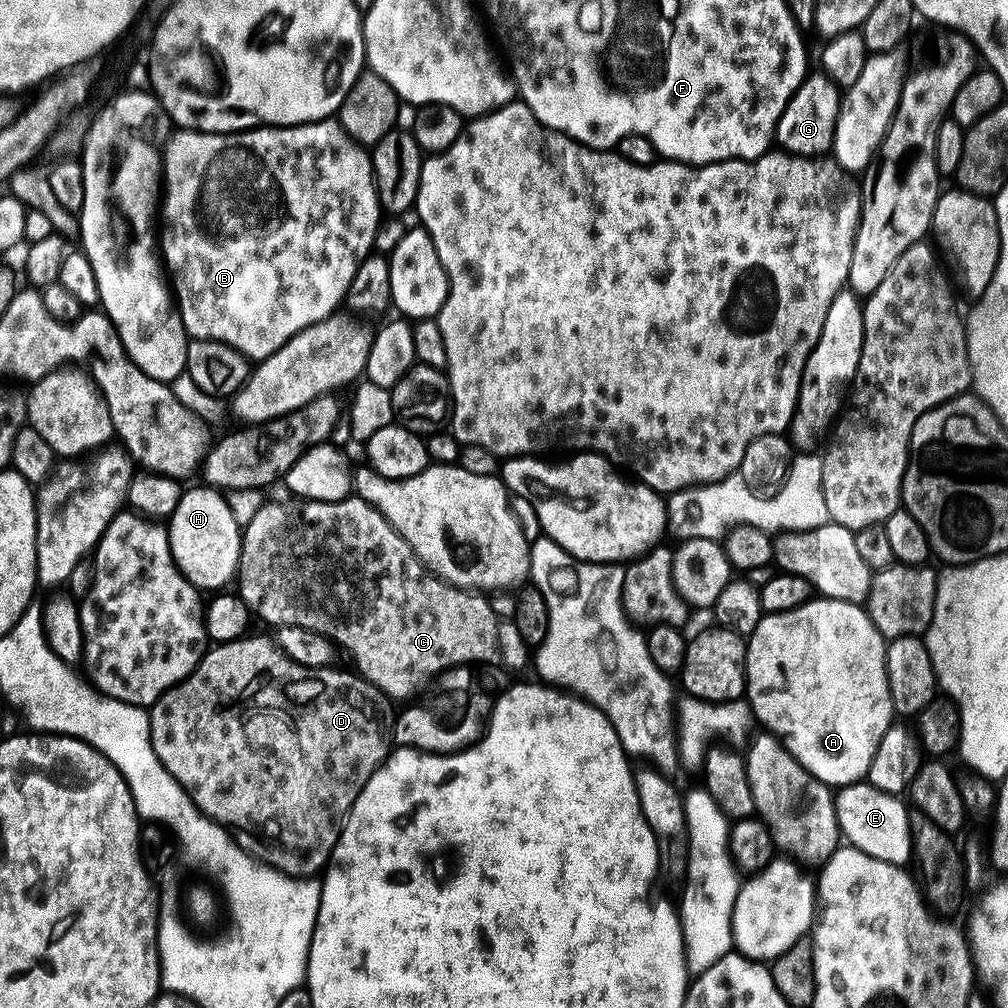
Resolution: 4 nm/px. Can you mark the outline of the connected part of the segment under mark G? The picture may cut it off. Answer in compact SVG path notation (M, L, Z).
M813 71L804 77L802 86L798 86L790 98L776 127L775 143L794 156L823 157L831 153L836 125L840 122L841 105L841 89L823 71Z

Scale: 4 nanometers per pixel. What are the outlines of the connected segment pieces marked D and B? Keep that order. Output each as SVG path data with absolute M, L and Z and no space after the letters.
M239 638L225 644L216 644L205 651L198 666L182 682L178 682L162 698L158 698L150 709L150 738L154 746L154 754L162 762L164 769L184 787L189 798L196 803L201 812L205 812L211 820L217 820L229 830L237 833L245 832L248 836L257 836L264 843L268 853L262 856L263 863L271 864L280 872L297 878L312 878L323 873L328 867L328 857L332 855L334 846L340 837L340 827L354 806L358 794L362 794L362 786L378 770L380 763L388 757L394 747L392 738L392 722L394 704L363 675L355 671L339 672L336 666L311 668L294 662L271 639L248 640Z
M339 119L295 124L289 128L247 128L244 132L195 132L181 128L173 131L164 145L162 227L158 232L158 248L170 277L174 303L191 339L222 342L247 356L249 361L259 362L274 354L296 334L322 322L339 309L336 308L339 304L345 303L358 266L373 251L381 223L382 209L369 149L350 138Z

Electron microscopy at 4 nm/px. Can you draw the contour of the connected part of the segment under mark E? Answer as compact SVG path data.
M872 784L843 785L835 793L836 821L840 827L841 837L851 847L870 854L870 858L882 858L882 862L890 862L901 866L913 859L913 846L908 821L909 805L900 801L899 795L882 792Z

